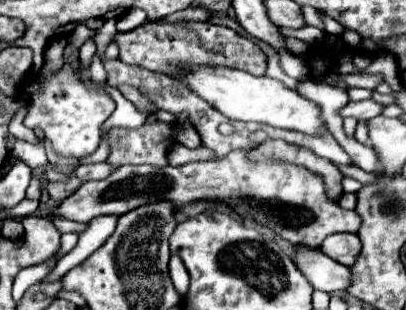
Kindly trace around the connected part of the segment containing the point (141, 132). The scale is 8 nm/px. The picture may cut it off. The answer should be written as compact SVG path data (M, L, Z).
M156 122L152 126L144 124L136 130L112 130L108 142L108 162L116 168L124 164L166 166L166 154L176 138L172 124Z

